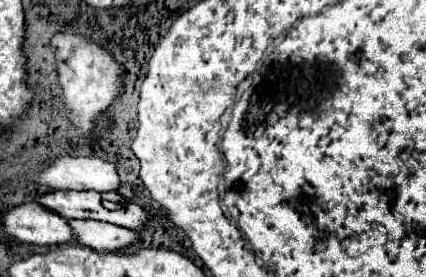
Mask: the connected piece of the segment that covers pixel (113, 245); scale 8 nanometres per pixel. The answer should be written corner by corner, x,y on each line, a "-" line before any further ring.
73,219
69,221
69,225
75,231
75,239
95,251
121,251
139,241
139,235
135,231
129,231
113,223

